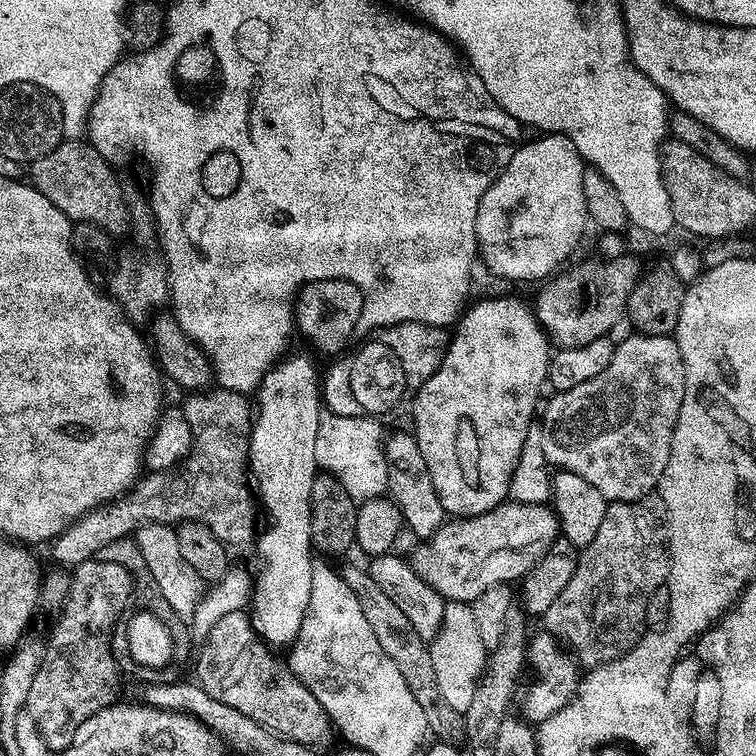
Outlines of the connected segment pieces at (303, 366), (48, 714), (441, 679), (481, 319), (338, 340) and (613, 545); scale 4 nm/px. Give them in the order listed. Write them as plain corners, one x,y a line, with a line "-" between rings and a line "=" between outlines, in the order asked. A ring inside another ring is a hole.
296,356
293,360
288,360
285,364
277,363
271,372
265,376
265,381
259,387
260,392
260,410
262,414
259,416
257,422
251,425
249,437
249,467
250,476
256,484
260,487
260,498
266,504
267,510
270,512
272,518
272,526
264,533
259,533
258,539
255,541
256,548
260,551
261,556
266,560
264,570
255,579
254,591
250,601
250,615
252,617
252,624
255,630
264,639
264,643
269,646
277,646
276,644
284,644
284,646
291,645
295,640
298,630
302,626
302,618
308,609
310,602
310,578
312,577
312,566
314,563
314,549
312,547
312,487
314,486
314,478
318,475
316,466
316,459
314,458
314,441
318,439
318,422
322,415
322,380
318,375
316,377
316,368
304,356
=
95,558
75,565
70,575
74,578
74,582
70,585
70,594
59,609
60,621
56,624
56,630
52,637
47,637
46,660
35,675
26,705
26,711
30,714
30,718
34,718
42,738
48,743
49,749
56,754
63,753
64,749
69,748
78,726
82,726
86,718
98,714
98,710
117,703
119,696
116,695
120,692
122,668
114,648
112,652
112,631
115,630
120,615
122,620
129,611
128,599
132,596
132,580
134,580
133,573
127,572
122,566
=
449,600
445,603
442,624
435,638
430,641
430,647
436,663
438,686
450,694
454,710
463,714
474,698
480,677
484,675
484,664
488,661
489,654
489,649
482,646
482,637
478,635
471,603
462,600
=
496,296
474,304
455,325
456,336
454,332
444,361
434,375
426,378
410,409
418,450
426,458
445,513
452,518
486,514
509,499
512,475
519,464
526,432
538,412
536,399
546,388
550,359
548,334
529,305
527,308
512,296
=
315,280
297,291
294,297
294,320
296,316
301,334
318,351
340,354
349,347
348,339
357,335
363,305
364,293
358,290
358,286
345,280
=
651,495
630,504
621,500
609,503
606,518
602,518
602,526
598,526
598,534
594,534
594,542
580,552
574,578
566,582
566,590
562,590
550,605
550,610
544,612
543,631
549,632
561,645
569,644
571,655
584,670
625,656
646,631
646,602
650,602
650,594
667,585
668,561
668,530
663,500

